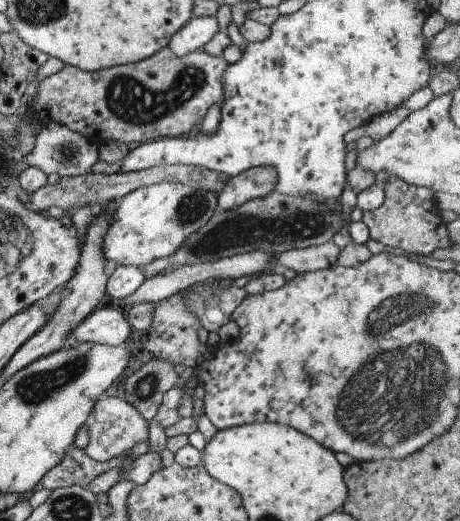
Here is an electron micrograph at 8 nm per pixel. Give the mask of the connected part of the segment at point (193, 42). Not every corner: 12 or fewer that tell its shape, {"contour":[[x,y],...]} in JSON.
{"contour":[[216,16],[191,17],[167,46],[180,58],[200,50],[217,30]]}

